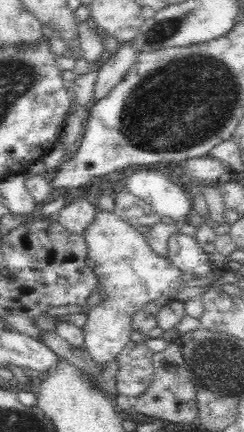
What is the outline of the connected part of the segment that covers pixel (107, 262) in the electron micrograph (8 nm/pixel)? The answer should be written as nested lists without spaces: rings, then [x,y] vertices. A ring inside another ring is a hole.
[[[98,208],[90,227],[83,237],[86,246],[88,246],[88,266],[98,276],[98,282],[100,282],[98,283],[98,293],[104,296],[104,299],[102,299],[102,303],[98,303],[96,307],[91,307],[90,311],[88,311],[87,323],[82,327],[84,330],[84,346],[95,363],[108,364],[131,341],[132,317],[139,310],[142,310],[144,305],[161,297],[172,300],[172,297],[177,295],[178,291],[182,291],[185,288],[185,281],[181,279],[182,271],[178,270],[169,259],[159,257],[150,248],[145,235],[140,233],[135,226],[118,217],[114,212]]]

